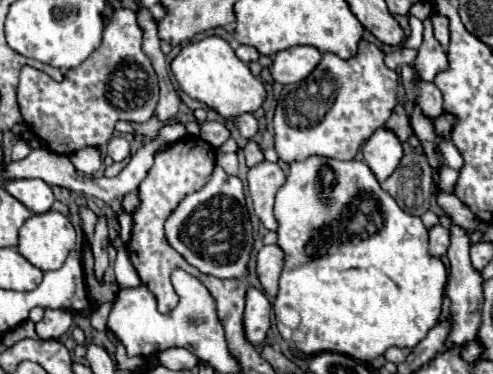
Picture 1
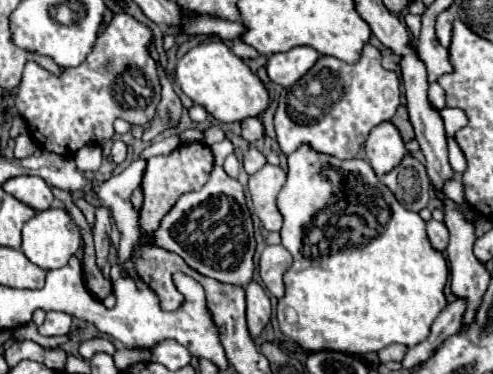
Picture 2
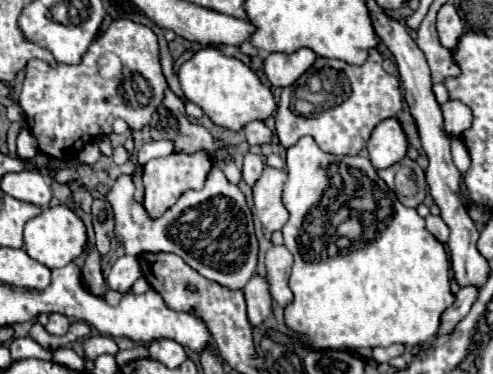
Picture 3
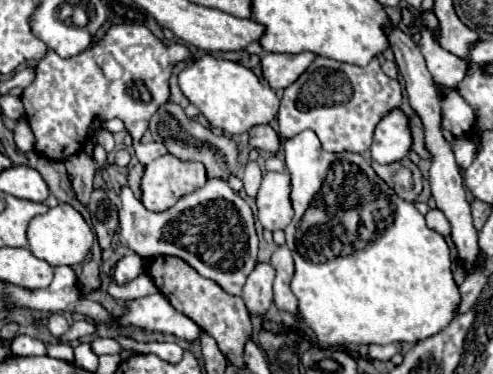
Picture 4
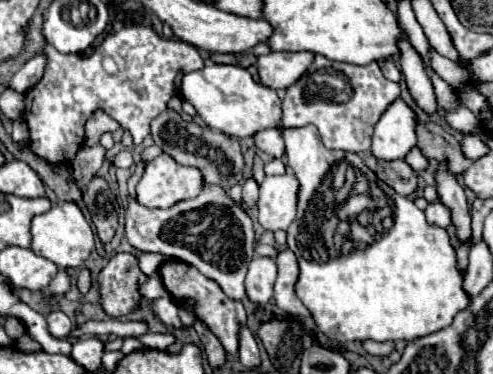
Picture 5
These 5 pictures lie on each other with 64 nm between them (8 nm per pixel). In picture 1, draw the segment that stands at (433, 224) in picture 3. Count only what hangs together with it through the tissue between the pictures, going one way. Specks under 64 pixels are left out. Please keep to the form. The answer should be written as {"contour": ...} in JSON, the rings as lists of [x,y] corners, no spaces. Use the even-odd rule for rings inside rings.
{"contour":[[[436,224],[430,228],[430,254],[432,256],[442,256],[446,254],[448,250],[448,244],[450,244],[450,234],[444,226]]]}

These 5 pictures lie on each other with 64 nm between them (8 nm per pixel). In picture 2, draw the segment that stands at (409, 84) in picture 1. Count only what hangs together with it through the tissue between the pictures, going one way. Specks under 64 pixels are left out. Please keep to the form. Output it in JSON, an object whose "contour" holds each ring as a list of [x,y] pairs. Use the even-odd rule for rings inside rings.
{"contour":[[[438,82],[430,84],[430,88],[428,88],[428,98],[430,98],[430,102],[432,102],[432,106],[434,106],[436,110],[442,110],[442,108],[446,106],[446,100],[444,100],[444,88],[440,88]]]}

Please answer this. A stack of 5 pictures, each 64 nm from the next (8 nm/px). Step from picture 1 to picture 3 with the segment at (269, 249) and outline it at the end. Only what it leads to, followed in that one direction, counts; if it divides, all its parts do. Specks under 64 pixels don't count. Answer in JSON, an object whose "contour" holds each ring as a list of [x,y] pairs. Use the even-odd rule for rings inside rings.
{"contour":[[[272,246],[266,254],[266,278],[270,282],[270,294],[278,306],[292,304],[292,292],[288,288],[288,276],[292,270],[292,254],[284,246]]]}

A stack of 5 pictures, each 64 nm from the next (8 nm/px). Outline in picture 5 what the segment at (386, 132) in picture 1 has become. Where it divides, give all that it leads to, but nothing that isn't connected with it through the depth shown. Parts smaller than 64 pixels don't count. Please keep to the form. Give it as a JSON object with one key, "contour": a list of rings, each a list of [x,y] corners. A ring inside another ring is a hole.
{"contour":[[[396,98],[376,122],[372,136],[372,154],[382,160],[404,158],[416,146],[416,112]]]}

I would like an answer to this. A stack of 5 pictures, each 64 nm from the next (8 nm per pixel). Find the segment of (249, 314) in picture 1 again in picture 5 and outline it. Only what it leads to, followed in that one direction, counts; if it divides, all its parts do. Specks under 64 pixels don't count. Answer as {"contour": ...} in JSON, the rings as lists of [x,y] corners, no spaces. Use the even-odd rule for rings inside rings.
{"contour":[[[254,258],[246,274],[246,294],[248,298],[262,306],[272,298],[276,282],[276,262],[274,258]]]}

